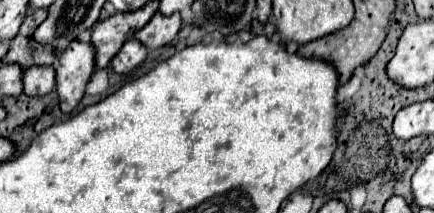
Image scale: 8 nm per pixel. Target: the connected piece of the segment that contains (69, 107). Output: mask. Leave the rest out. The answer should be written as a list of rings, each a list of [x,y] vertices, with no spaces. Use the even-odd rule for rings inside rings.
[[[72,40],[72,44],[68,44],[68,48],[62,52],[62,56],[58,56],[52,66],[56,70],[60,108],[62,112],[72,112],[80,104],[86,92],[86,84],[94,74],[96,48],[90,42]]]

